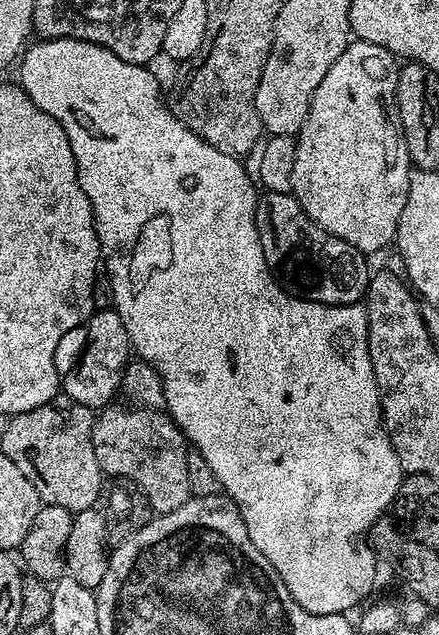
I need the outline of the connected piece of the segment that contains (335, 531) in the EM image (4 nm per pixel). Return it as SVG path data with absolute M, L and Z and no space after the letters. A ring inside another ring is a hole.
M39 39L34 43L31 43L20 57L20 63L17 65L17 68L19 67L18 77L16 77L17 83L28 94L28 98L32 98L32 102L36 102L36 106L40 106L40 110L52 114L52 118L56 118L56 122L60 122L64 134L68 134L72 154L78 163L78 181L84 190L84 194L88 194L90 199L90 205L94 211L94 225L98 231L98 242L104 249L104 272L110 278L112 290L115 292L113 309L120 314L120 322L124 322L124 330L128 330L130 346L136 353L137 359L148 362L160 374L162 385L164 386L164 398L166 399L165 411L171 420L175 420L178 423L179 430L184 433L187 441L192 445L193 451L201 454L204 462L208 462L208 466L212 466L212 474L216 474L216 478L222 487L222 492L229 496L234 501L234 505L240 510L240 514L244 518L244 526L248 526L248 538L252 538L252 546L256 546L256 550L260 550L260 554L264 554L264 558L268 558L268 562L272 562L276 574L280 574L284 586L288 586L292 598L296 598L296 602L300 607L317 616L320 614L349 613L349 608L356 607L374 588L374 560L376 561L376 553L368 543L367 533L375 527L374 519L385 508L389 509L393 505L394 499L398 496L404 475L400 462L396 458L396 450L390 441L390 435L387 434L386 426L382 423L382 399L378 393L378 383L374 377L372 358L368 350L368 318L366 317L365 307L361 303L317 304L315 300L303 300L301 296L291 295L283 287L278 277L270 271L268 262L264 258L264 250L260 246L260 234L256 226L256 206L258 205L259 193L254 192L256 184L250 180L246 173L243 161L236 156L220 154L220 150L216 150L216 146L208 146L208 142L204 142L196 134L192 134L192 130L184 127L171 114L167 101L164 99L164 92L158 88L155 78L152 78L152 74L149 73L145 66L124 62L124 58L116 58L116 54L112 54L112 50L83 40Z

